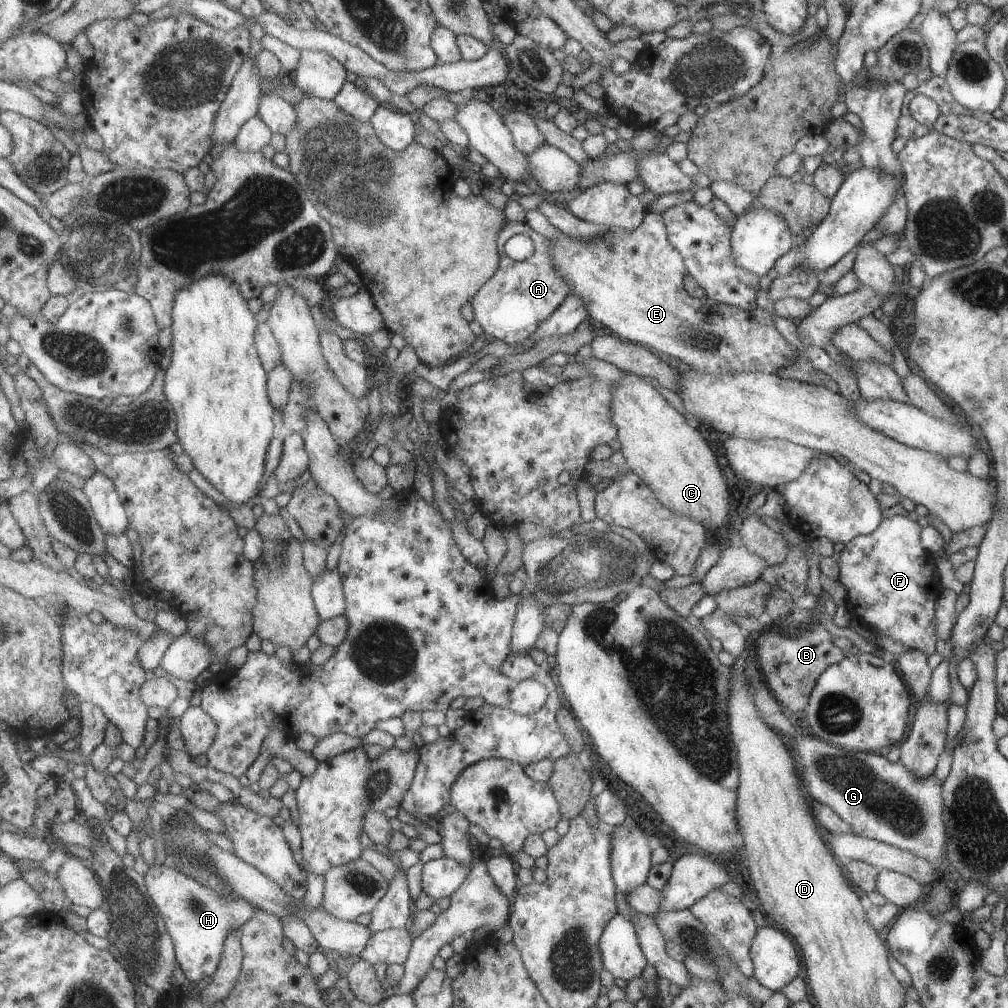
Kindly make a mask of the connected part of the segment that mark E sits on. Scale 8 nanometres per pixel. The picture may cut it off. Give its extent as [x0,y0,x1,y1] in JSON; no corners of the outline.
[552,212,798,375]

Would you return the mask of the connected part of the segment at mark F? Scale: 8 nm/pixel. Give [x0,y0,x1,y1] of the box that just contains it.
[838,515,940,655]

